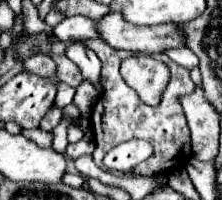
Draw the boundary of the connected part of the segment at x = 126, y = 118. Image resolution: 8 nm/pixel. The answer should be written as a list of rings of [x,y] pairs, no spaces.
[[[90,39],[90,41],[86,41],[86,47],[90,47],[102,61],[102,87],[104,87],[102,95],[98,97],[98,101],[92,109],[92,117],[90,117],[94,141],[96,141],[96,149],[92,153],[94,163],[100,169],[104,169],[102,159],[114,145],[128,141],[128,139],[148,139],[154,147],[154,153],[150,159],[146,159],[138,165],[142,175],[160,175],[160,173],[168,173],[178,167],[184,167],[184,160],[192,156],[192,145],[190,131],[186,127],[186,115],[182,111],[180,99],[194,91],[190,71],[186,67],[180,67],[178,63],[174,63],[168,55],[164,55],[162,61],[170,67],[172,79],[168,83],[168,93],[162,95],[162,103],[158,107],[150,107],[140,101],[140,97],[124,83],[124,79],[118,71],[120,61],[130,55],[128,51],[114,49],[108,43],[102,43],[102,39]]]

